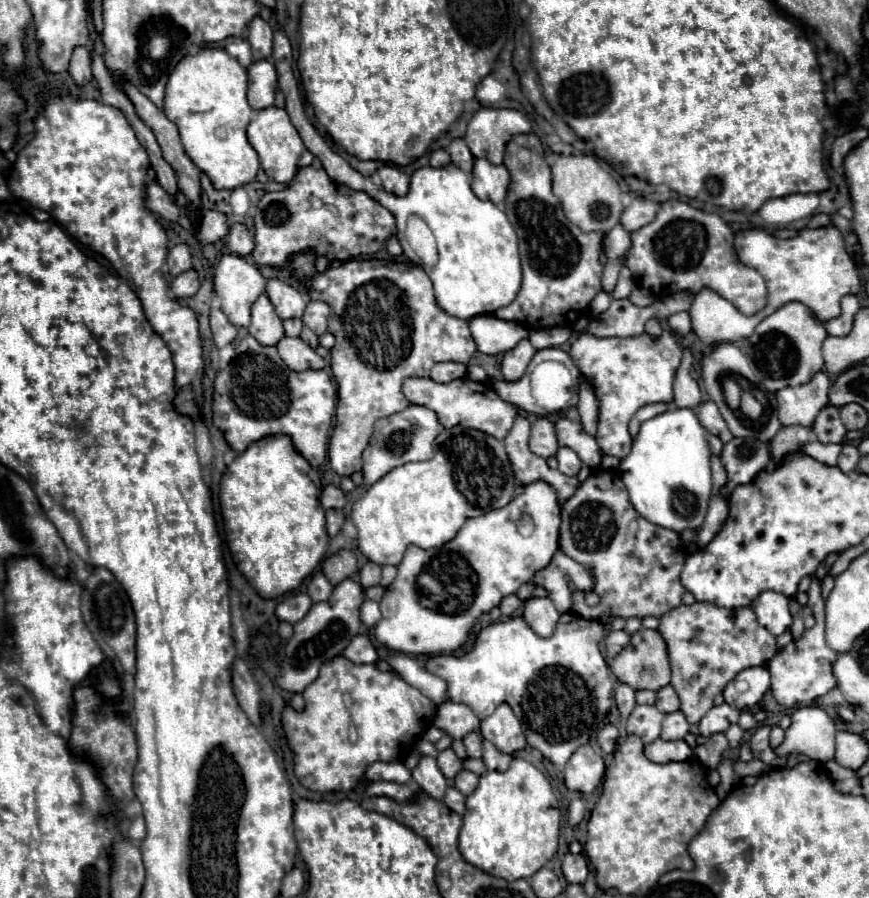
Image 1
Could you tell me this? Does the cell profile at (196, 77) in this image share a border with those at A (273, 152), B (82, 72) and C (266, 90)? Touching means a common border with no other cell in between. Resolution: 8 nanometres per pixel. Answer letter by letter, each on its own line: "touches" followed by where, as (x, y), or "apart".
A: touches (250, 142)
B: apart
C: touches (246, 91)

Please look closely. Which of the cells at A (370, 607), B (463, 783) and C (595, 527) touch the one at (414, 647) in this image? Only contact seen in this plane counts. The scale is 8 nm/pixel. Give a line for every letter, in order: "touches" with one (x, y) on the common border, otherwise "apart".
A: touches (380, 613)
B: apart
C: touches (559, 527)

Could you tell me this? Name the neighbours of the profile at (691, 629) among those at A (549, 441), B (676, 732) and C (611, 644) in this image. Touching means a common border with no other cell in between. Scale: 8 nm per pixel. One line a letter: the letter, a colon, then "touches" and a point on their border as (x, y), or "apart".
A: apart
B: touches (685, 717)
C: apart

